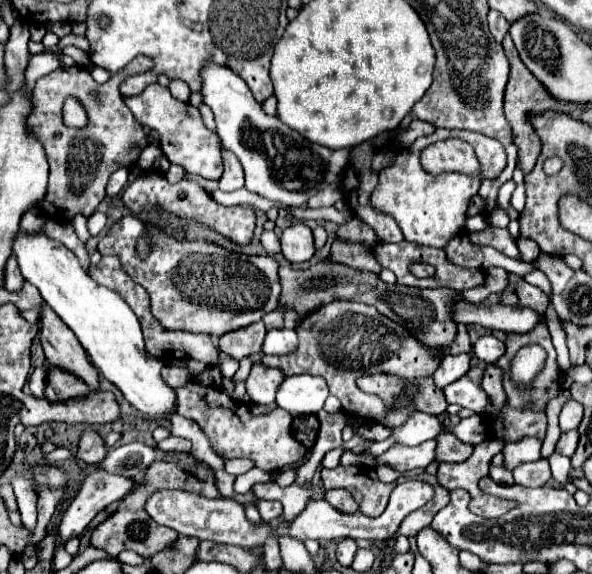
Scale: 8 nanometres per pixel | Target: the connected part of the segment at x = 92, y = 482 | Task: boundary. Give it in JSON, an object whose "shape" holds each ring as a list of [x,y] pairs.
{"shape":[[[104,469],[90,473],[82,483],[80,493],[72,499],[72,503],[62,515],[60,521],[62,541],[68,541],[70,537],[84,533],[88,523],[102,509],[124,499],[132,491],[134,491],[134,479],[128,479],[124,475],[114,475]]]}

